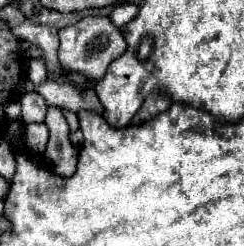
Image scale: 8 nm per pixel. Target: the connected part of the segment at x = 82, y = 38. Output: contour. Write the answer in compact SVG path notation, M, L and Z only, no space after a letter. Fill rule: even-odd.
M87 16L87 18L79 20L77 24L59 30L59 40L61 40L61 46L59 46L61 70L63 72L69 70L69 74L81 74L83 78L91 80L93 86L103 80L107 66L115 58L119 58L127 48L119 28L113 26L113 22L107 16Z

